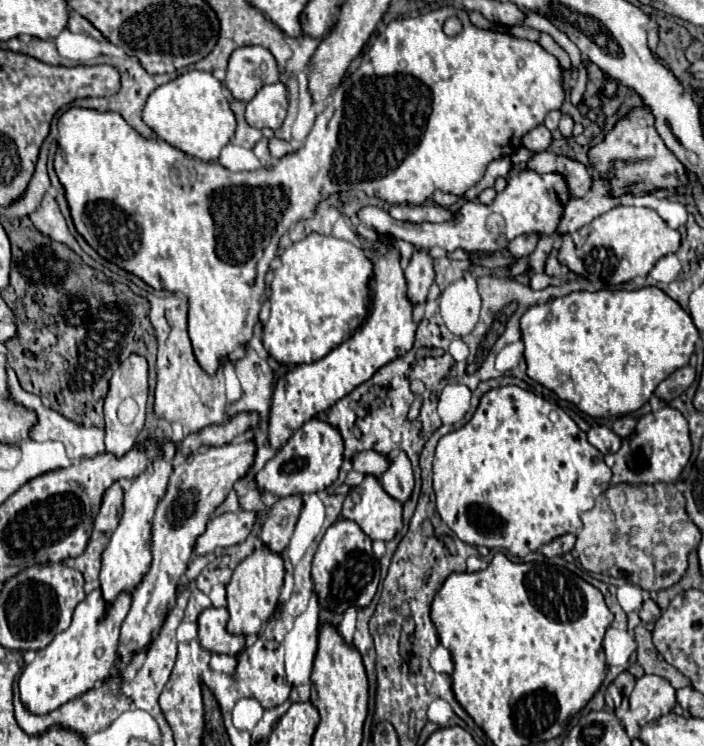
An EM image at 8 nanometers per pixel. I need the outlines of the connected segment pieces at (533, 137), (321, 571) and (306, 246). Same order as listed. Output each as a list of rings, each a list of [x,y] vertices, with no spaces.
[[[544,124],[532,128],[532,130],[530,130],[528,134],[524,134],[524,138],[522,138],[522,144],[524,144],[528,150],[532,150],[532,152],[542,152],[542,150],[546,150],[546,148],[550,146],[550,142],[552,142],[552,134],[550,134],[550,130],[548,130]]]
[[[338,520],[322,536],[312,560],[312,584],[320,608],[344,614],[348,608],[366,608],[378,588],[378,562],[372,552],[372,540],[356,522]]]
[[[310,234],[300,242],[294,242],[280,254],[280,266],[274,270],[270,284],[270,316],[264,324],[262,344],[268,354],[280,364],[308,364],[324,358],[332,348],[348,340],[352,332],[366,320],[368,314],[368,282],[372,278],[372,262],[366,252],[352,242],[338,240],[334,236]]]

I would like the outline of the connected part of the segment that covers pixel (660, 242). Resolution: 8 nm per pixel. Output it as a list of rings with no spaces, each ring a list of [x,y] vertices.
[[[616,206],[590,224],[582,226],[572,234],[562,236],[558,252],[560,264],[568,266],[570,272],[598,284],[622,284],[636,276],[648,276],[652,266],[666,254],[678,252],[680,234],[666,226],[666,222],[652,208],[642,206]]]

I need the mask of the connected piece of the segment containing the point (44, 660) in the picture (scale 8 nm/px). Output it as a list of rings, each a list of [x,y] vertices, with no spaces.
[[[100,590],[90,592],[86,600],[76,606],[70,628],[60,632],[44,650],[40,650],[18,678],[20,700],[30,714],[40,714],[40,716],[48,714],[60,708],[62,704],[92,690],[96,682],[106,680],[110,676],[112,668],[116,668],[118,664],[116,644],[118,644],[120,624],[126,618],[128,608],[130,608],[130,594],[124,592],[116,598],[114,606],[108,610],[108,616],[102,620],[104,600]]]

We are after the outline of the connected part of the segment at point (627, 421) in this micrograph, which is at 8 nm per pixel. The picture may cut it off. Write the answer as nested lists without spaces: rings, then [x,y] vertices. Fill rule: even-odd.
[[[620,416],[620,418],[616,418],[614,424],[612,424],[612,430],[614,430],[618,436],[622,436],[622,438],[626,438],[628,434],[632,434],[634,428],[636,428],[636,420],[634,420],[632,416]]]

